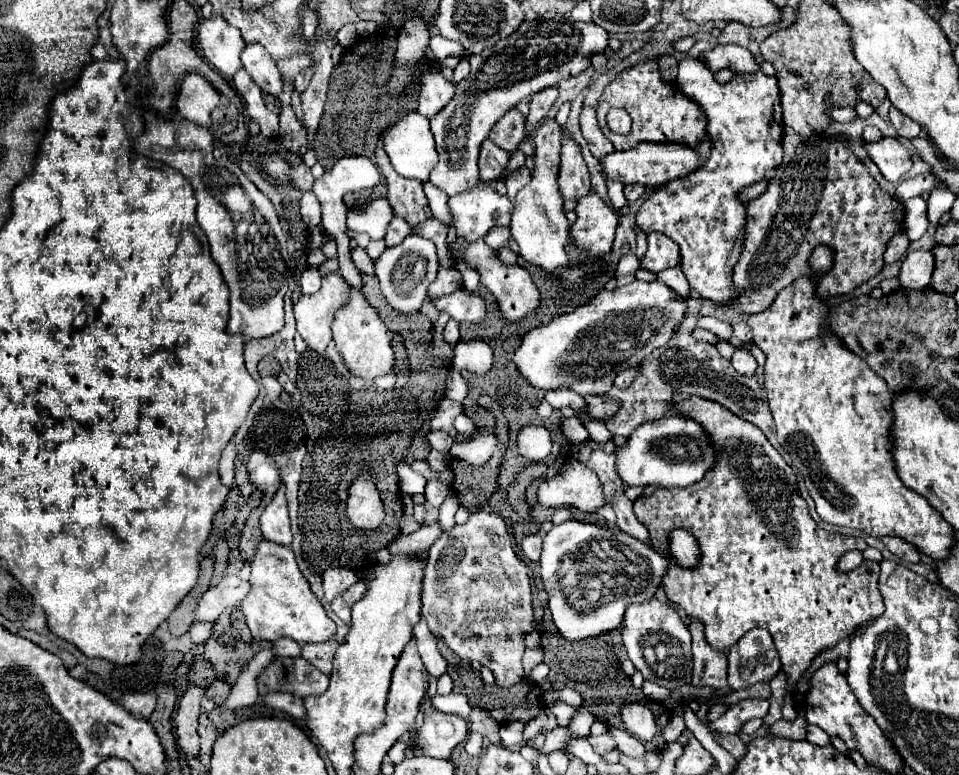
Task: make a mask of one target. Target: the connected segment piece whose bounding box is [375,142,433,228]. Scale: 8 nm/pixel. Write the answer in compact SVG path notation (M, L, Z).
M381 142L377 144L375 152L377 152L377 166L381 168L381 174L387 178L387 188L389 188L387 200L393 208L393 214L405 218L413 228L419 226L421 222L427 222L429 218L433 218L428 206L428 199L423 194L423 182L399 176L393 170L393 166L389 164Z

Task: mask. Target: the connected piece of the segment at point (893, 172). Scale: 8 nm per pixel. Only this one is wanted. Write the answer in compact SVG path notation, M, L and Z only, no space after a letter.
M883 138L875 144L865 144L865 150L889 182L903 180L913 166L911 152L897 138Z

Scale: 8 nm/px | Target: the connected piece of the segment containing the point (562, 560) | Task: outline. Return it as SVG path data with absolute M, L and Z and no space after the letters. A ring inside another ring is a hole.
M577 520L553 526L543 538L541 580L549 594L549 610L559 633L569 641L597 636L619 628L629 604L651 600L669 570L671 558L681 568L697 568L699 544L685 528L673 528L669 548L659 552L651 544L621 530L599 528Z

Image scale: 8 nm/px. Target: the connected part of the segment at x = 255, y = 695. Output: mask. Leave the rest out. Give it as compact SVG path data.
M265 648L261 652L257 652L243 668L241 674L229 694L229 698L225 700L223 708L229 710L237 710L237 708L245 708L245 706L253 706L259 700L259 690L257 690L257 678L261 676L261 672L275 660L273 650Z

